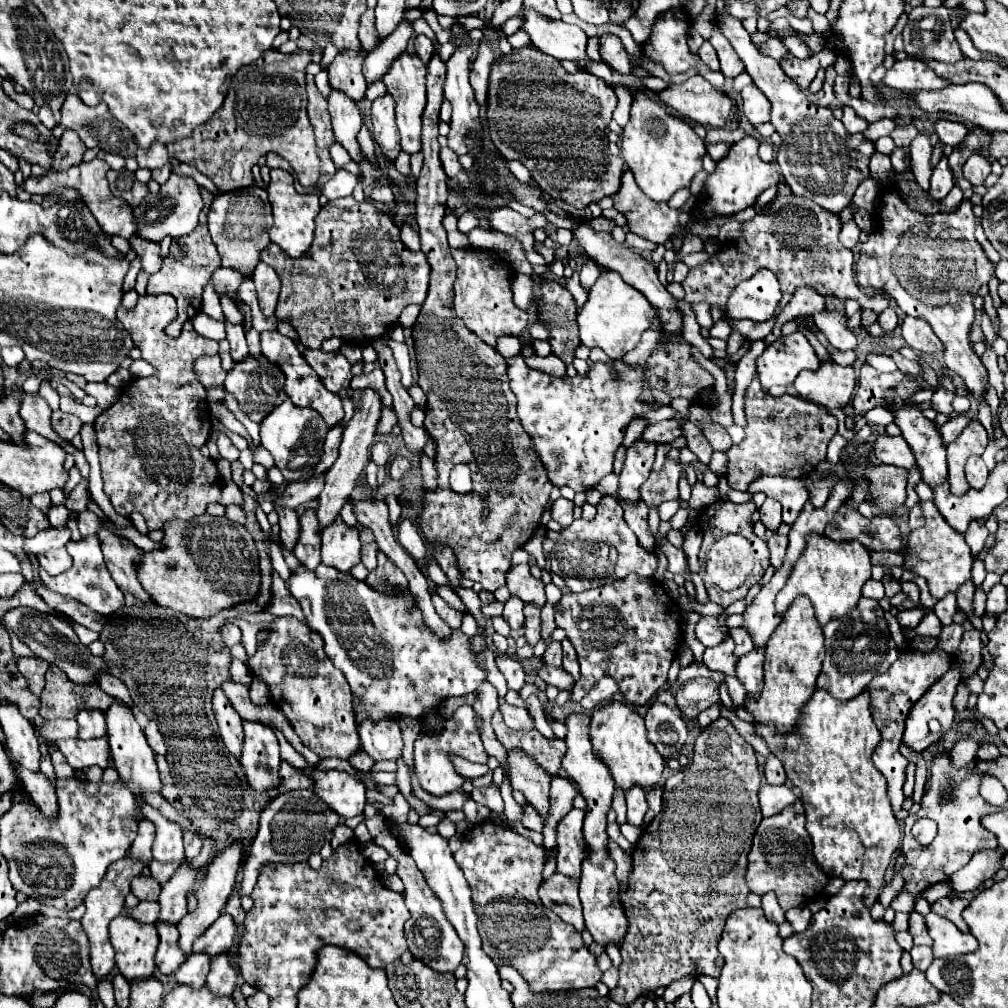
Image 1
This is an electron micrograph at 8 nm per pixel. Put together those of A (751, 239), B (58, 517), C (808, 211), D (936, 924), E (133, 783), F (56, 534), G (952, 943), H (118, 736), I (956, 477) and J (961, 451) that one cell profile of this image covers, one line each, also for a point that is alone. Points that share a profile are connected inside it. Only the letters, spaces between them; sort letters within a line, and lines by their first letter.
A C
B
D G
E H
F
I J

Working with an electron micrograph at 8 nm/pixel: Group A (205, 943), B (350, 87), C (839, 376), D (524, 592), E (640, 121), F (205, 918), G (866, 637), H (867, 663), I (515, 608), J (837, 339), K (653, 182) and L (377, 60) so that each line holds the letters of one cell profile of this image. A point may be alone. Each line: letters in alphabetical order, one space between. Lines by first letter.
A
B
C
D
E K
F
G H
I
J
L

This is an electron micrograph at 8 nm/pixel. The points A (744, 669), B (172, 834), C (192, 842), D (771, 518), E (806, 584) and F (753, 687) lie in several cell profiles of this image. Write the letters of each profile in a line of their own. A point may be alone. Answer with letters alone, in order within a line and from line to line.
A F
B
C
D
E

